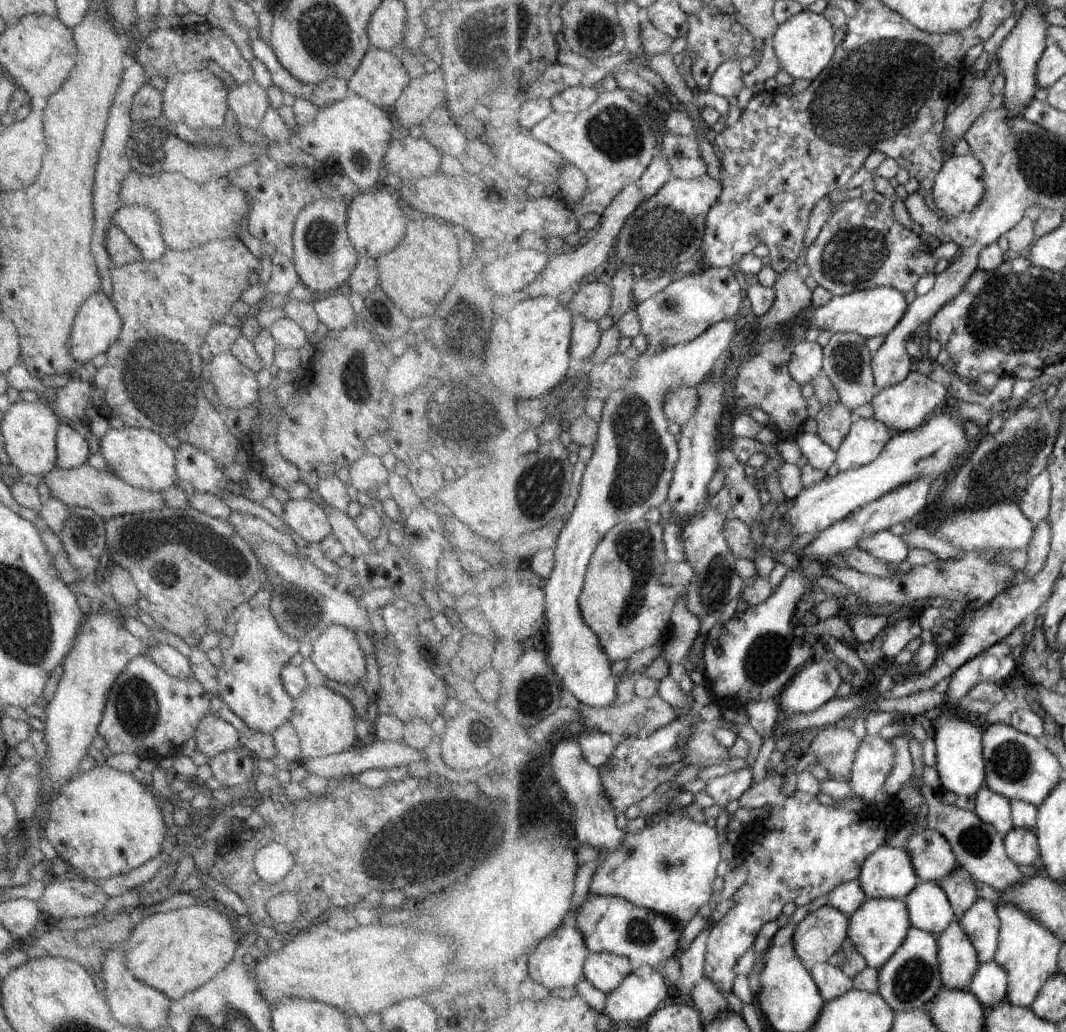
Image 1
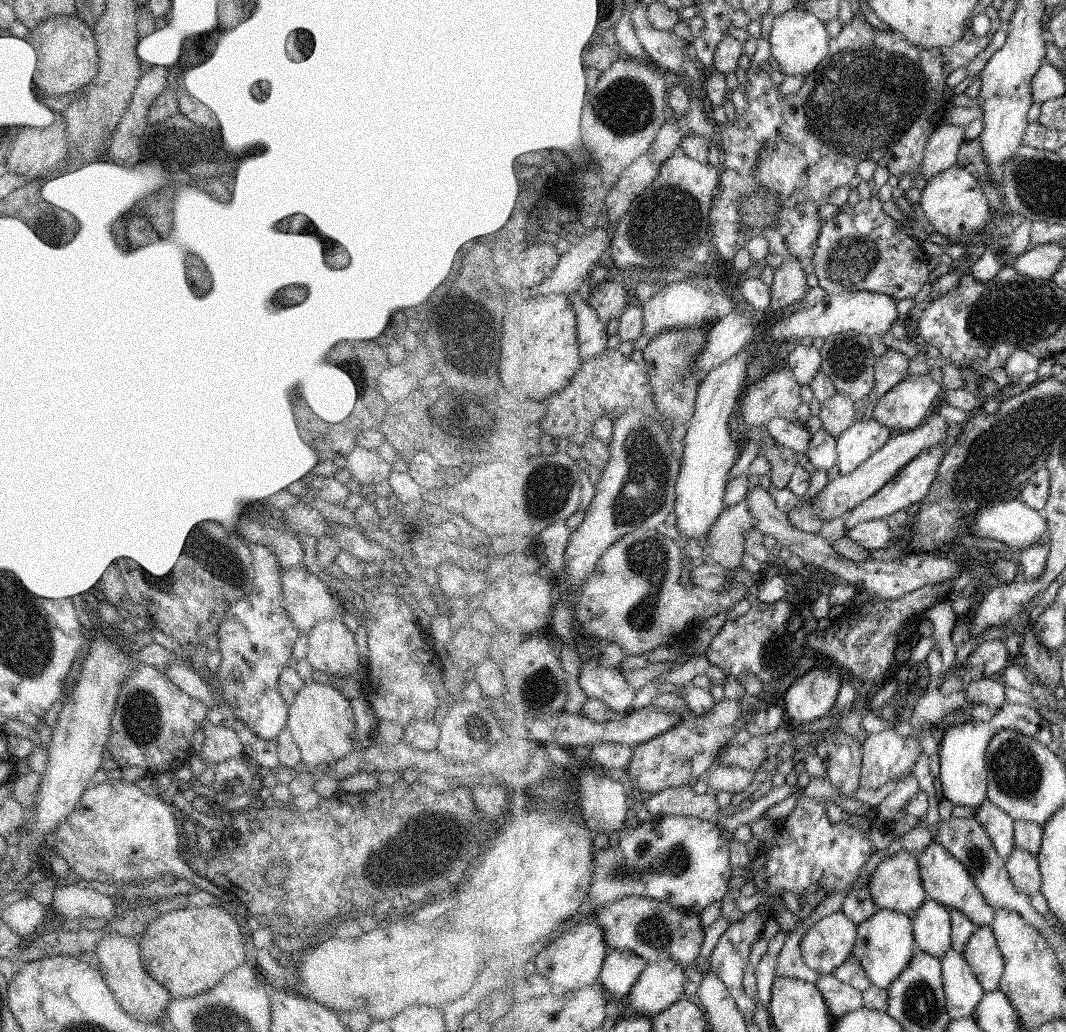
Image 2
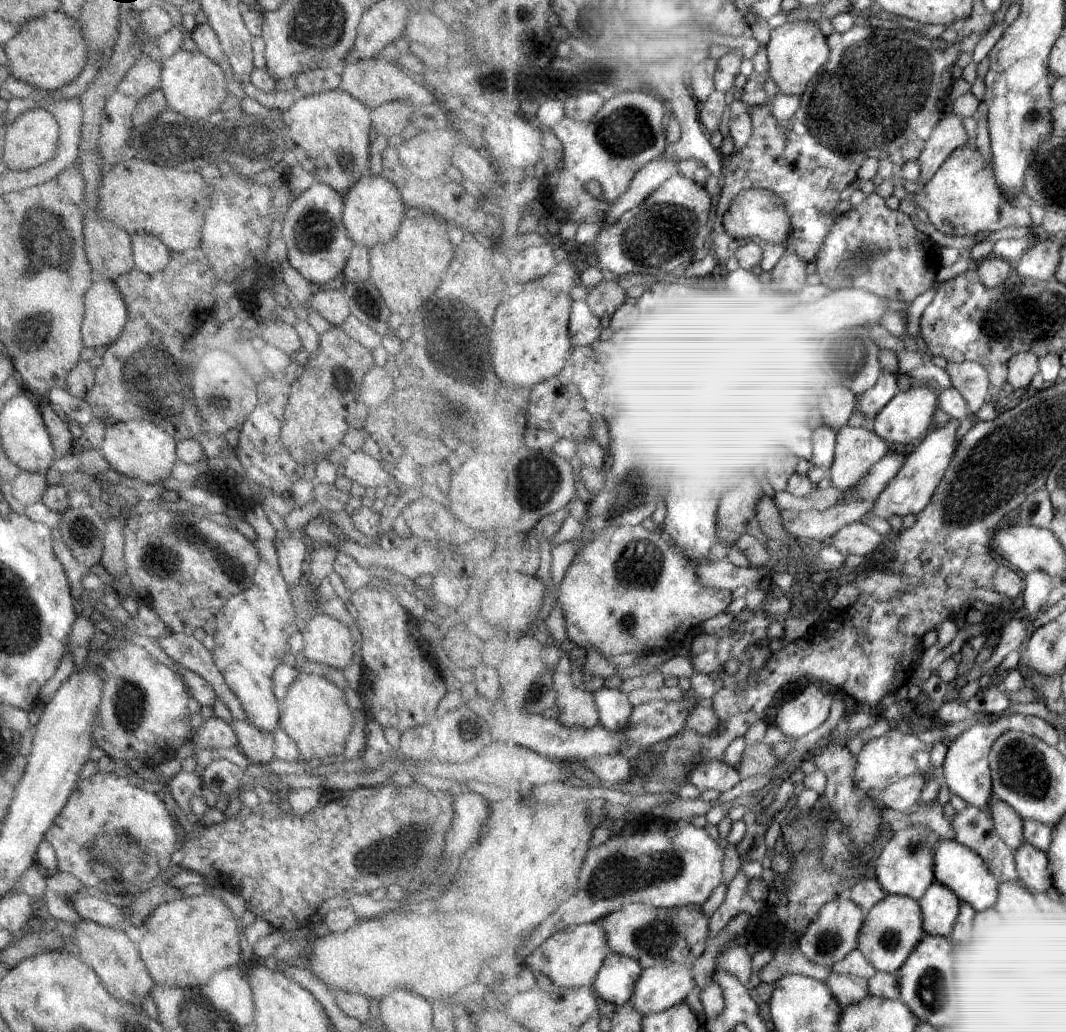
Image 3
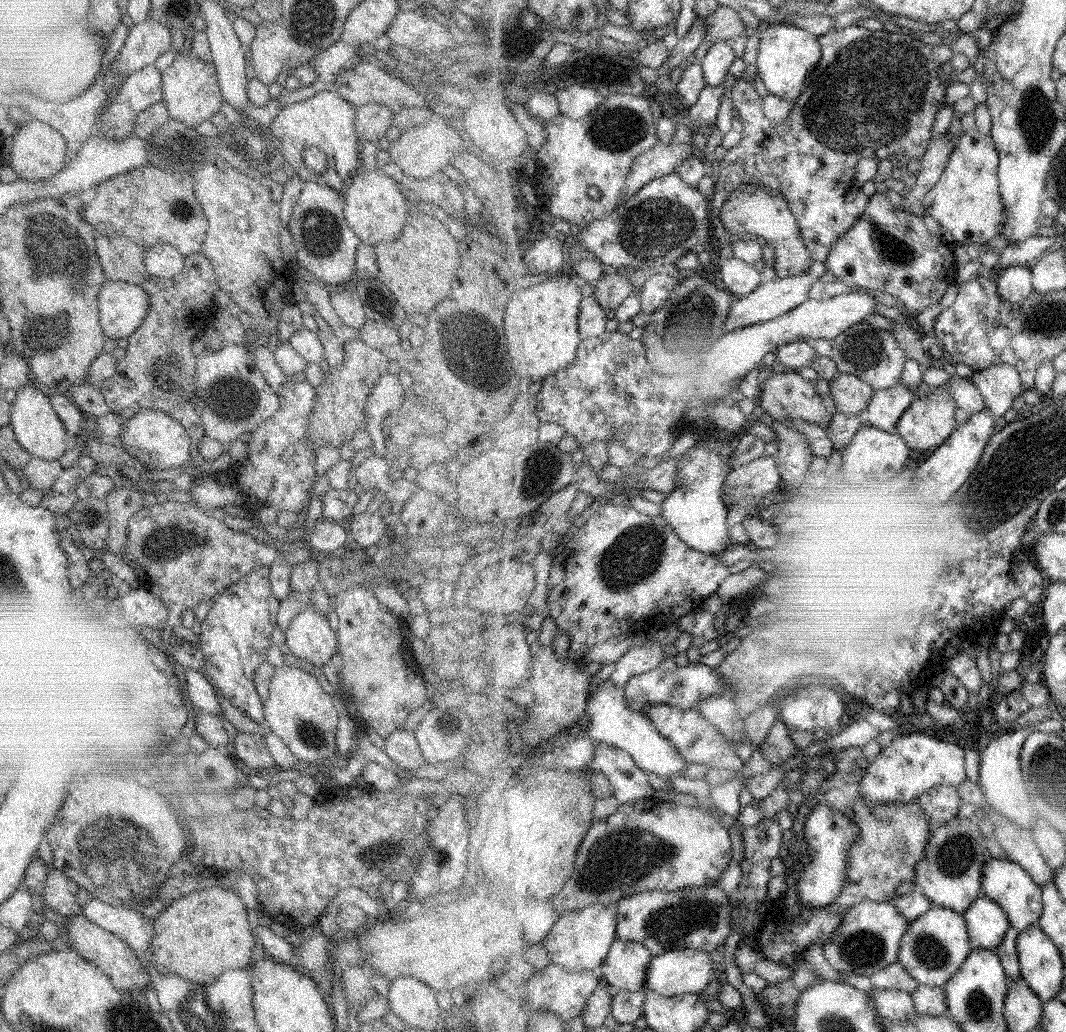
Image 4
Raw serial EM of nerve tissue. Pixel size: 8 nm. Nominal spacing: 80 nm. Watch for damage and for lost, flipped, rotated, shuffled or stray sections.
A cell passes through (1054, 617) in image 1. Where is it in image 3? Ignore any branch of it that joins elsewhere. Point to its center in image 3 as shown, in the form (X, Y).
(1051, 646)

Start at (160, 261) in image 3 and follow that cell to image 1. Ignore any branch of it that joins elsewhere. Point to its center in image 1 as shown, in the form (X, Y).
(138, 224)

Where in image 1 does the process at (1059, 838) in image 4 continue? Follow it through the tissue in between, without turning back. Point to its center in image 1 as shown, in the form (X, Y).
(997, 810)

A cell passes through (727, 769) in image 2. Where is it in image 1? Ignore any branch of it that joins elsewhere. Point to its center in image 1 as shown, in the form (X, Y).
(731, 787)

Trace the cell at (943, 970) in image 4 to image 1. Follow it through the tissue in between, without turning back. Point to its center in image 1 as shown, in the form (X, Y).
(879, 929)

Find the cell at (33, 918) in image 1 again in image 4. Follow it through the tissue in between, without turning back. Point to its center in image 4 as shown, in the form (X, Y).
(15, 913)

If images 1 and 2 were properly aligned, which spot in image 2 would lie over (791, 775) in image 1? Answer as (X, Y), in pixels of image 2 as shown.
(797, 774)

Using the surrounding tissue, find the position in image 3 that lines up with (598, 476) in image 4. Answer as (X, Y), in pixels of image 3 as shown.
(595, 490)

